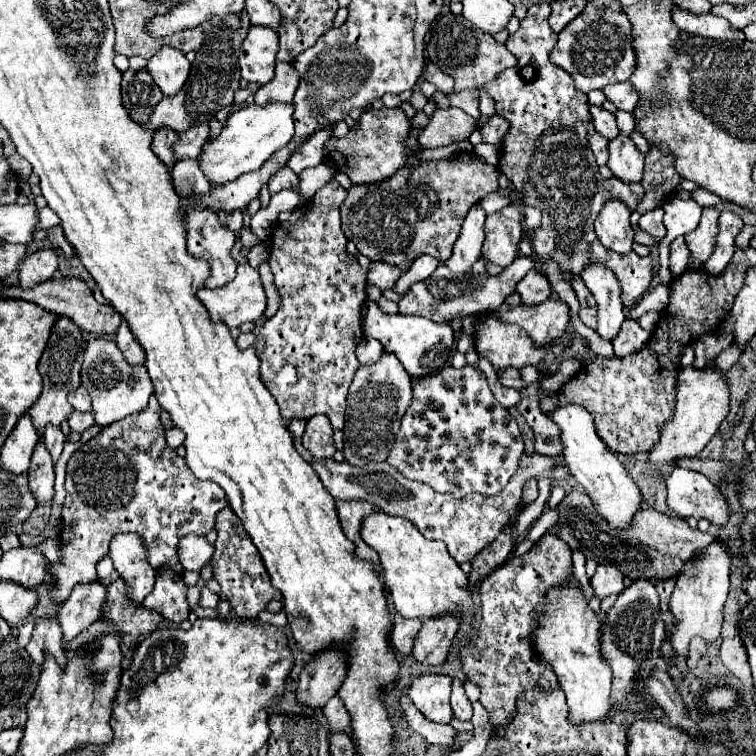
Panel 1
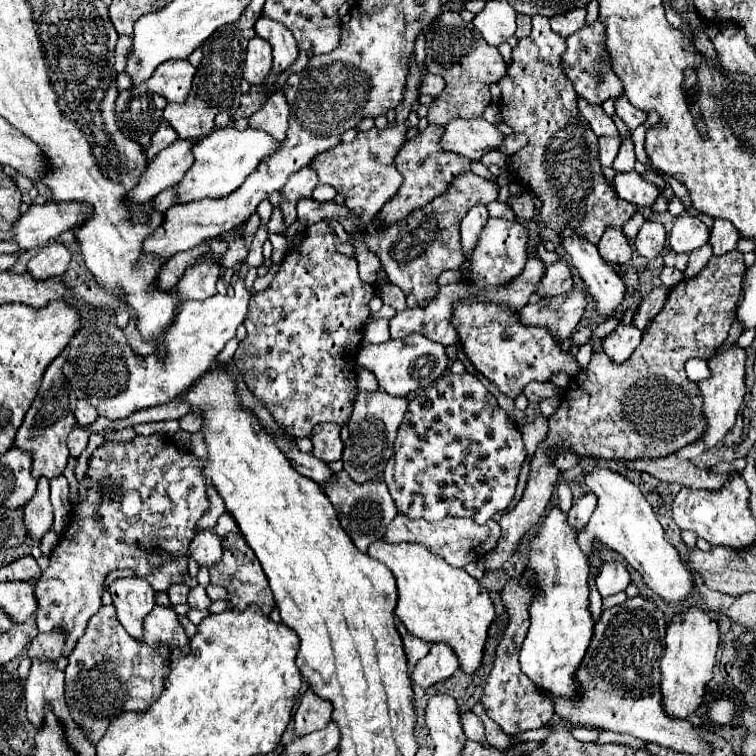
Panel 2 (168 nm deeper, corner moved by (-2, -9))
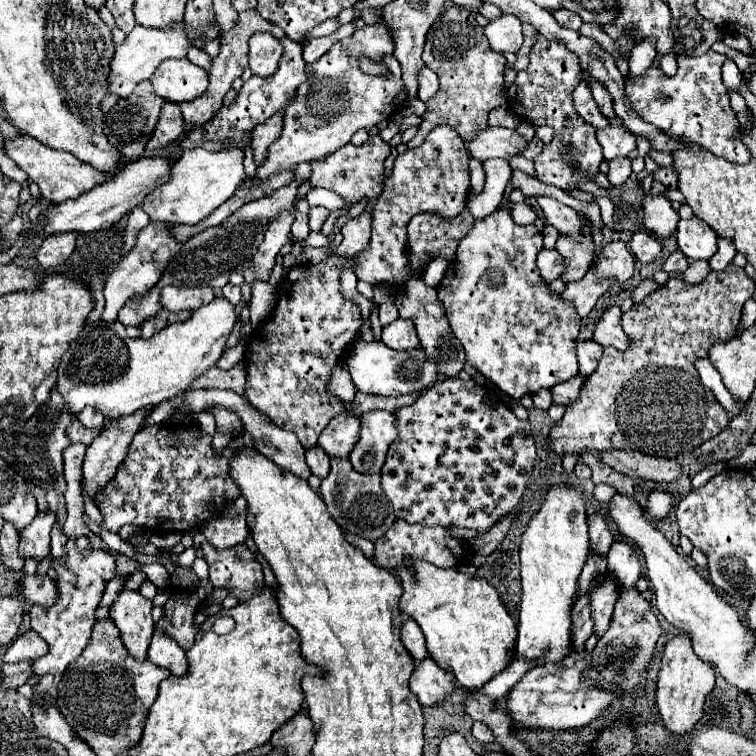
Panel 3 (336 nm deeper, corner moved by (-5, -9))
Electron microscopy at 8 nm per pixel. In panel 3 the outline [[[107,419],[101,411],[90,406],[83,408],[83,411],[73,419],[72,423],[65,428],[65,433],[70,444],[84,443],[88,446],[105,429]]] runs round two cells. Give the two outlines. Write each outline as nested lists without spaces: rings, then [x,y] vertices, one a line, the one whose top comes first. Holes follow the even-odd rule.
[[[90,406],[83,408],[83,411],[76,418],[85,428],[89,429],[102,429],[105,423],[107,423],[107,419],[103,416],[103,413]]]
[[[76,418],[65,428],[65,433],[67,434],[70,444],[84,443],[84,445],[88,446],[93,443],[94,439],[96,439],[104,429],[105,426],[103,426],[102,429],[85,428]]]

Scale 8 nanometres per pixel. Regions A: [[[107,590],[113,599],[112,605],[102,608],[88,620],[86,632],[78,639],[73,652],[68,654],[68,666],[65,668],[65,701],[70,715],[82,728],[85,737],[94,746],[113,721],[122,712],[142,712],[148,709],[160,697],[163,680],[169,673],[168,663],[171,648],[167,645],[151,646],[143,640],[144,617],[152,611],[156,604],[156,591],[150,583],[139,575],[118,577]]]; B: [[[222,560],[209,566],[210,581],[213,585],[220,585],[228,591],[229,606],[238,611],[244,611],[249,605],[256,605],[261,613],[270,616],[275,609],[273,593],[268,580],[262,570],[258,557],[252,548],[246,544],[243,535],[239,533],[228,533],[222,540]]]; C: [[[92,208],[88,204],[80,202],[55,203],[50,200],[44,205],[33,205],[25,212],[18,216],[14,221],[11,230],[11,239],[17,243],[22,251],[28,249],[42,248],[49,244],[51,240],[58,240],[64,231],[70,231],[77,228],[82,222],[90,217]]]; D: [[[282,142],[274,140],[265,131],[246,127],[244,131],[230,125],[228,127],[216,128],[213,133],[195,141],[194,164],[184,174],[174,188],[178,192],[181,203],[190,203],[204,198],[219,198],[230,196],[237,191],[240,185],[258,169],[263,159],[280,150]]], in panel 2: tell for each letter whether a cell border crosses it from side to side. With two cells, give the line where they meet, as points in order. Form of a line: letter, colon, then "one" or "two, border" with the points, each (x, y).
A: two, border (113, 604), (117, 620), (120, 624), (132, 636), (142, 640)
B: one
C: one
D: one

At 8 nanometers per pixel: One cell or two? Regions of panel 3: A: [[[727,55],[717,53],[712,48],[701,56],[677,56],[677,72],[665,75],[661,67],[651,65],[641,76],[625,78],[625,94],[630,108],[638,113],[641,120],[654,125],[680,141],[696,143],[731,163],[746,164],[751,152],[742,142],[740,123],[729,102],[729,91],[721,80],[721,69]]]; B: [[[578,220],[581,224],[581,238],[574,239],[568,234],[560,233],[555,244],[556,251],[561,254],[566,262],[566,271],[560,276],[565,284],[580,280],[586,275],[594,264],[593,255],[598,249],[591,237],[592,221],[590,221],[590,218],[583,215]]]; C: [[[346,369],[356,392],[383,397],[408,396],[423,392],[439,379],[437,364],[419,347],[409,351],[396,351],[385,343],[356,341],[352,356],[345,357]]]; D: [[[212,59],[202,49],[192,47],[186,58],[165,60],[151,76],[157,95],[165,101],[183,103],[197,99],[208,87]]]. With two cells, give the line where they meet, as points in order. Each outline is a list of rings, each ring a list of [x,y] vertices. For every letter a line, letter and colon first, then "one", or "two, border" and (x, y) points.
A: one
B: one
C: one
D: two, border (185, 58), (197, 64), (208, 71)

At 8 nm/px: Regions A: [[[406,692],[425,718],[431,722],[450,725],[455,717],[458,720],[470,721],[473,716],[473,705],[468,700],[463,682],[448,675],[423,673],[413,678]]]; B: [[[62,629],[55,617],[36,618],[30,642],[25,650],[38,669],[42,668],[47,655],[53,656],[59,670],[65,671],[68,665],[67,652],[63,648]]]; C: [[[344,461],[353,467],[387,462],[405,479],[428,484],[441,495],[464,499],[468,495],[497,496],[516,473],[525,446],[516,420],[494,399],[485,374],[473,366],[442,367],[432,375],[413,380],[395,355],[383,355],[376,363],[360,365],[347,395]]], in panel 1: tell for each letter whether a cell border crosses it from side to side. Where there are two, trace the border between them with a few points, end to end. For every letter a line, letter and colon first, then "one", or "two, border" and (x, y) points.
A: two, border (453, 679), (450, 691), (450, 707), (454, 716)
B: one
C: two, border (414, 380), (411, 387), (410, 403), (403, 413), (385, 460)

